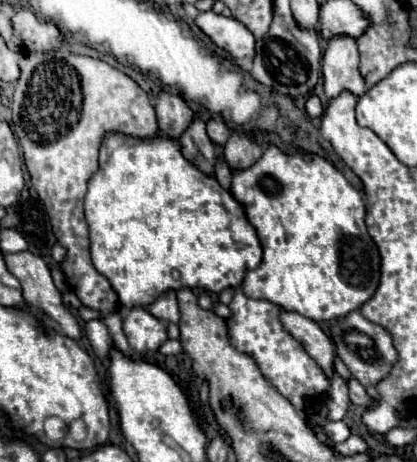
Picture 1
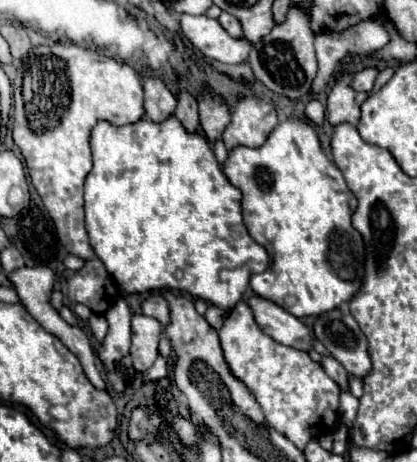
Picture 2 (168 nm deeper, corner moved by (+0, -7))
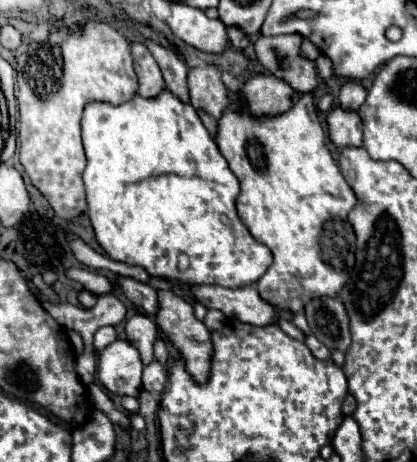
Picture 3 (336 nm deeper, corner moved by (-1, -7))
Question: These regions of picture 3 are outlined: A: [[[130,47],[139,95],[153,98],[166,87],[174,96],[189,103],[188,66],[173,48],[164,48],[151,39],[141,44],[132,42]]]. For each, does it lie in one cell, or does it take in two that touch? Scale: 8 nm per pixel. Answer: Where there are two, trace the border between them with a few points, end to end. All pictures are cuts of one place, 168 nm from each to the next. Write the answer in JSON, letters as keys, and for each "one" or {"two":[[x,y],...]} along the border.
{"A":{"two":[[144,42],[144,45],[160,69],[165,86]]}}

